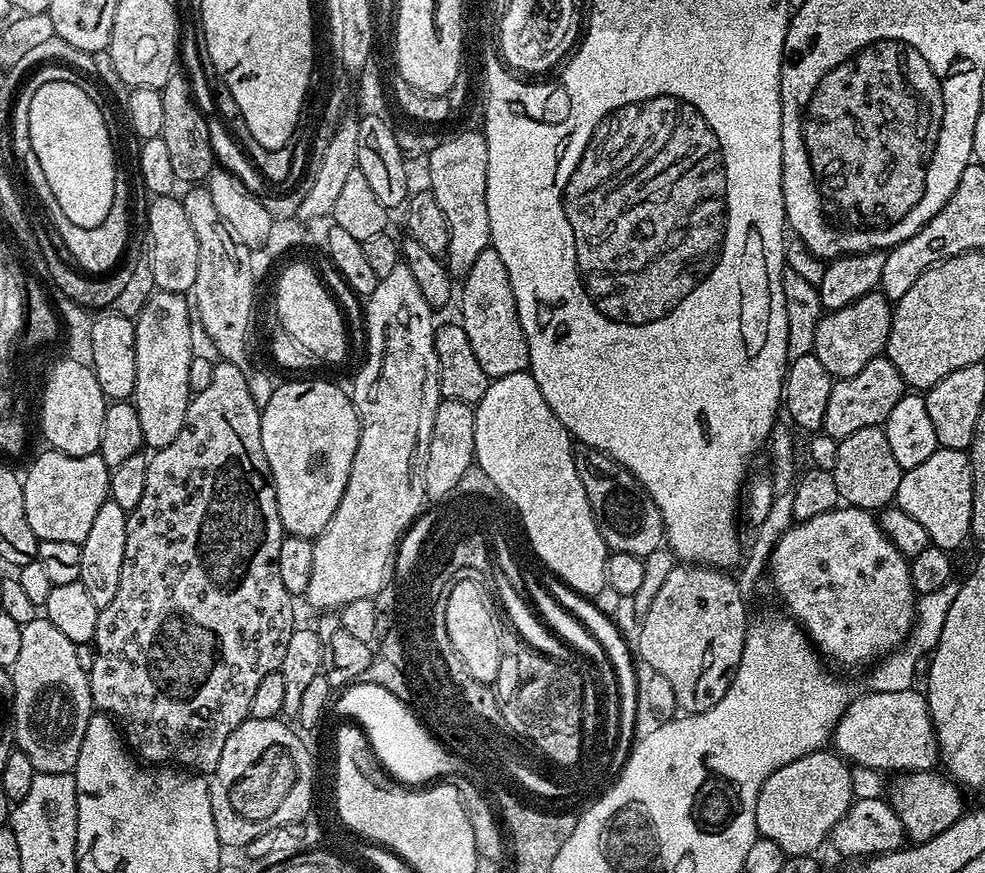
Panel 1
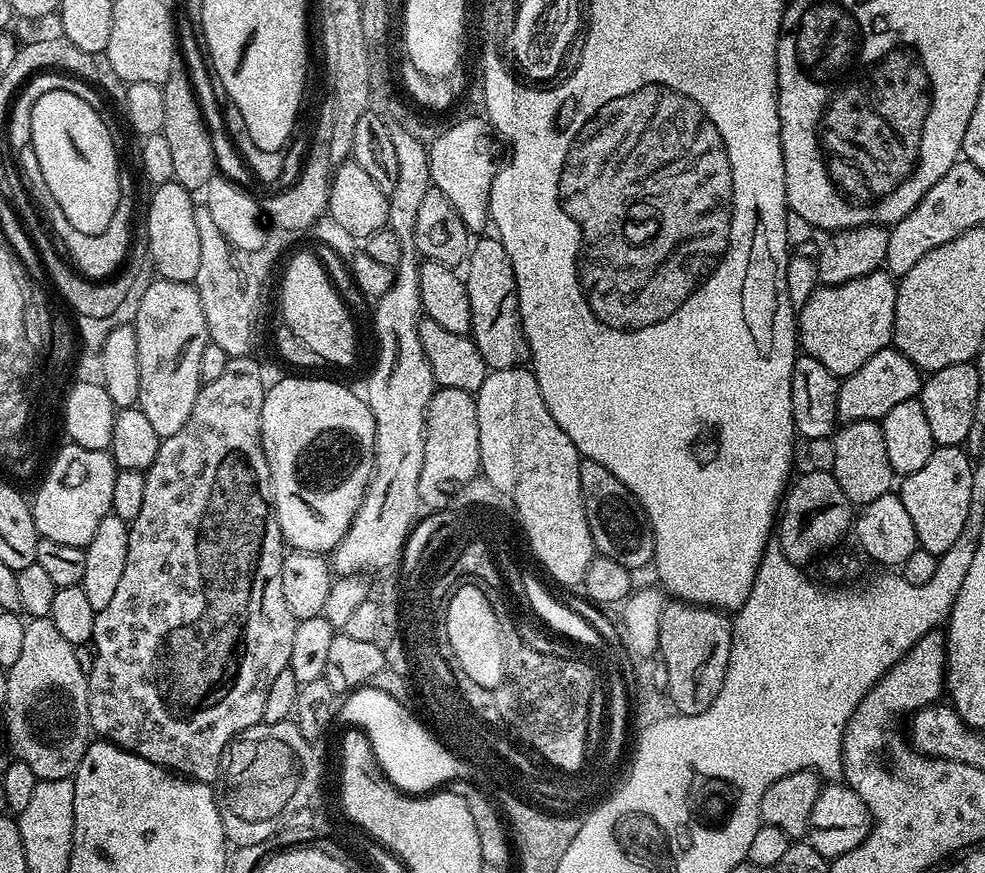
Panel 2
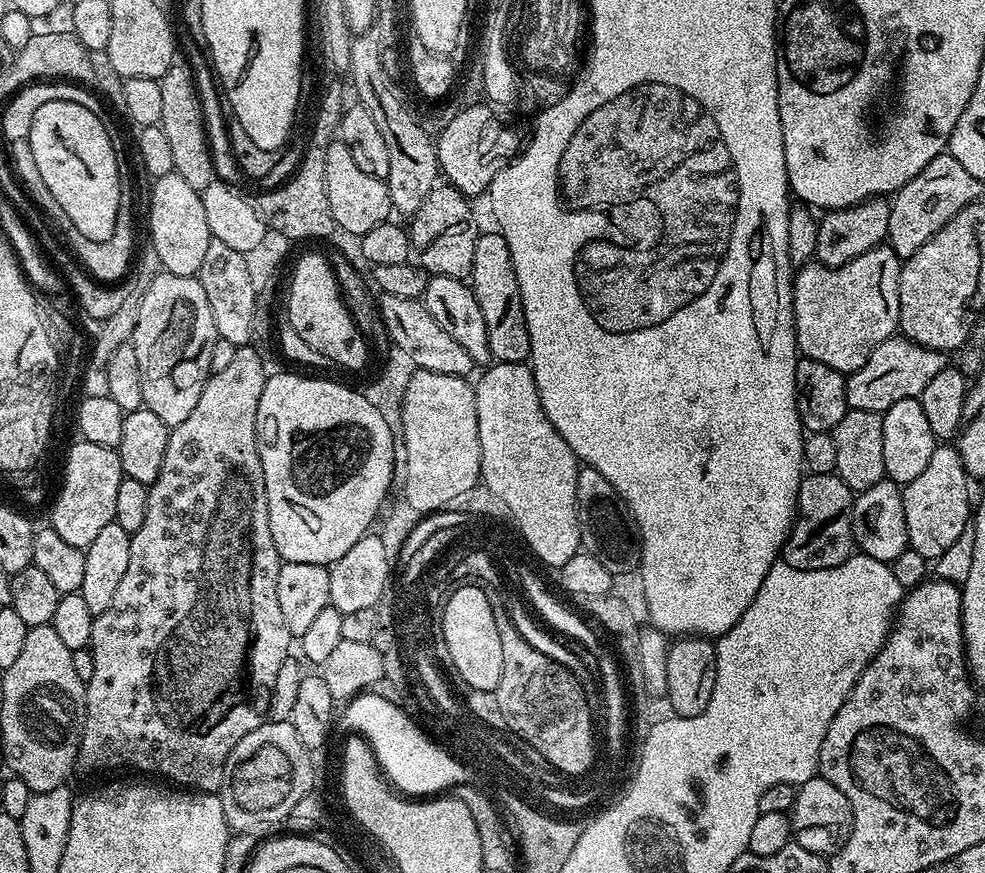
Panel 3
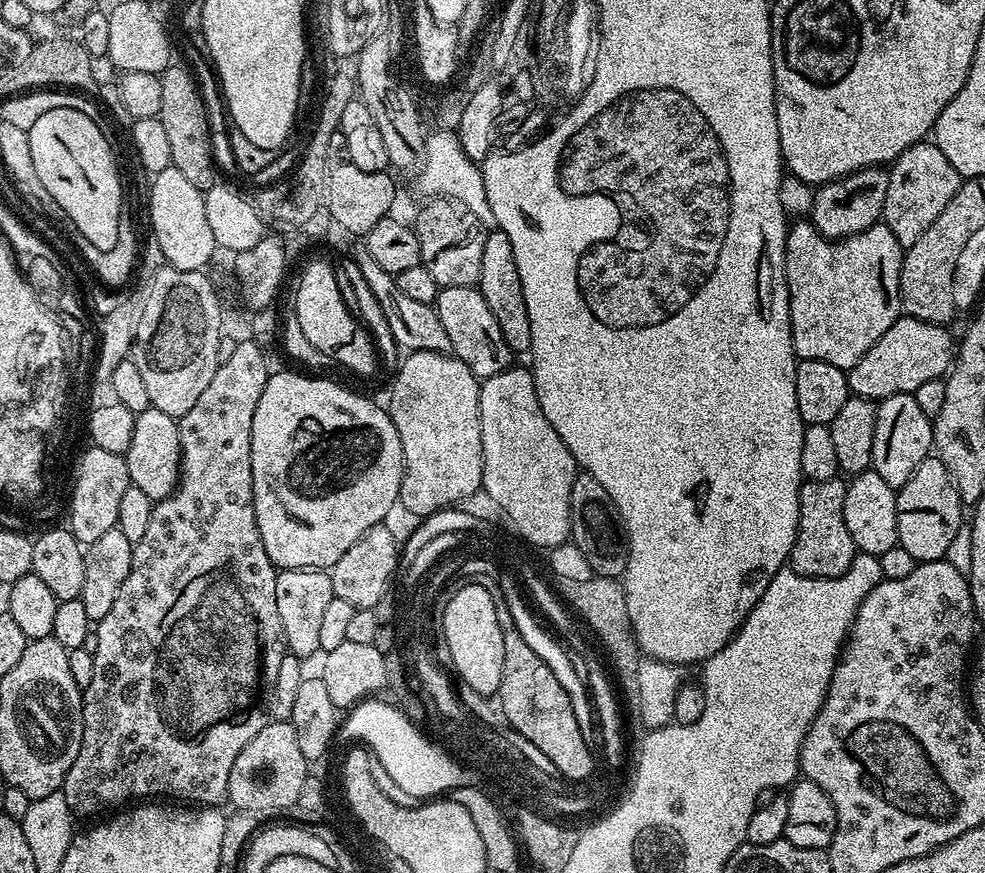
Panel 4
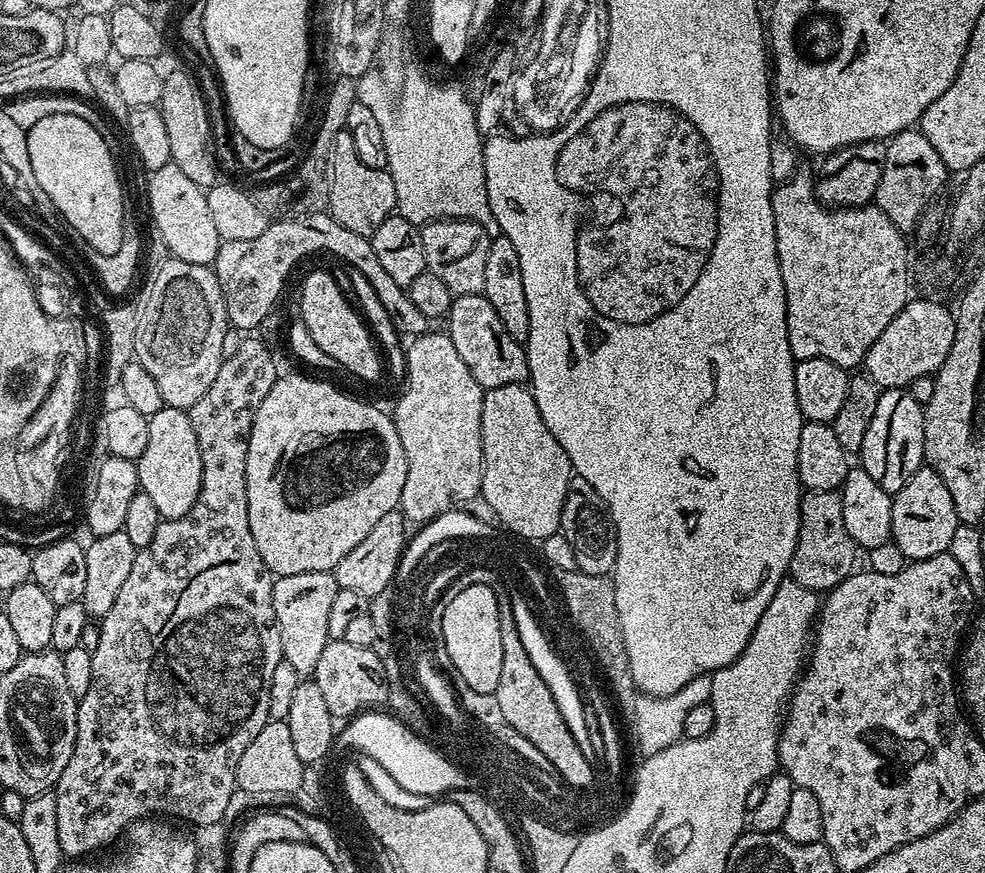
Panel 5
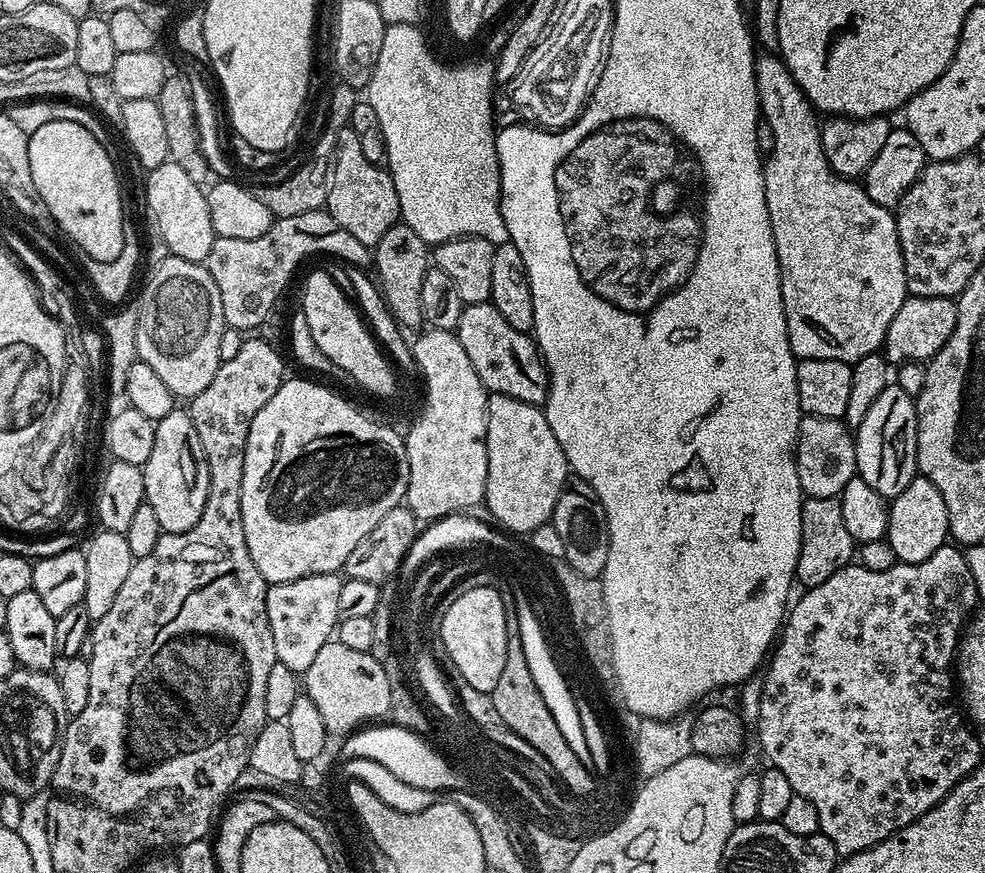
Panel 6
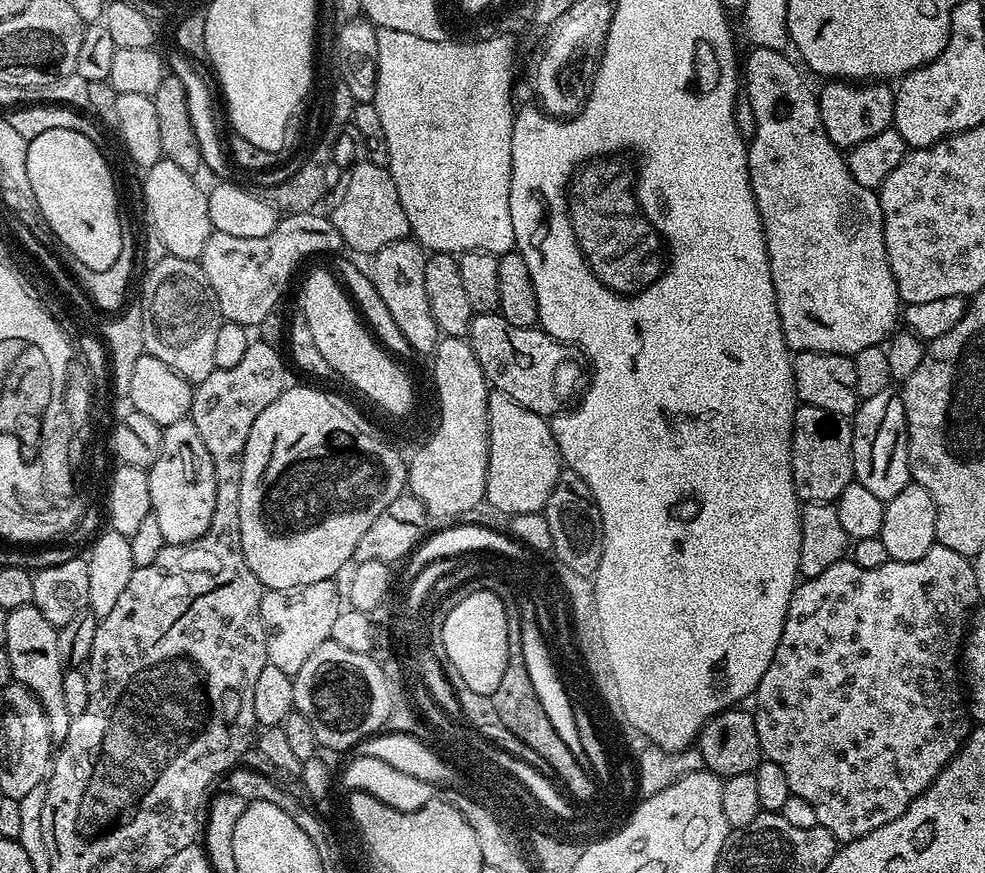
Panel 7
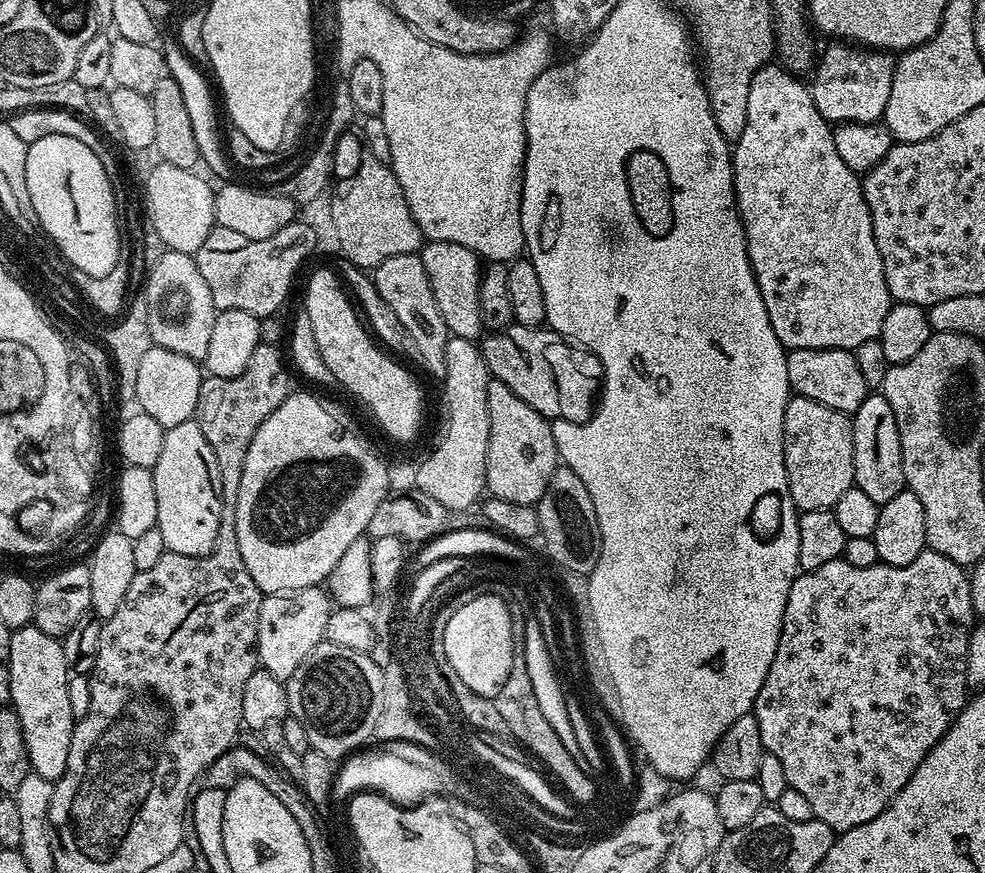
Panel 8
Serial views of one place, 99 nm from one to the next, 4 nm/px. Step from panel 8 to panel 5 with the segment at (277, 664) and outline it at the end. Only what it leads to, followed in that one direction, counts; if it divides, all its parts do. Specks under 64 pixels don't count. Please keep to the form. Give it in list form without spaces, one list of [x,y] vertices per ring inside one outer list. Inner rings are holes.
[[[307,572],[278,576],[272,582],[274,614],[276,625],[282,638],[284,660],[308,678],[315,673],[318,657],[328,645],[328,627],[330,626],[330,605],[334,603],[336,578],[332,572]]]

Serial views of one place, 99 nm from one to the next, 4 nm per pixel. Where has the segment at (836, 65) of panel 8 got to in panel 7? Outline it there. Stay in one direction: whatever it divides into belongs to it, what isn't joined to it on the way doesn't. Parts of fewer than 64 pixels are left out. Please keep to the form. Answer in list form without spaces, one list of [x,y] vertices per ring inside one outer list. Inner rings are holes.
[[[828,82],[824,89],[819,89],[820,117],[822,126],[834,142],[834,146],[841,150],[847,150],[858,146],[860,142],[866,142],[868,138],[874,138],[874,134],[882,134],[882,130],[892,127],[892,115],[894,114],[894,102],[896,93],[884,82]]]

